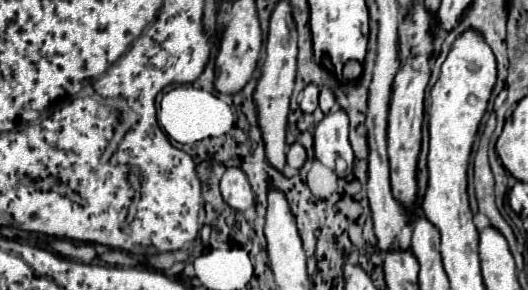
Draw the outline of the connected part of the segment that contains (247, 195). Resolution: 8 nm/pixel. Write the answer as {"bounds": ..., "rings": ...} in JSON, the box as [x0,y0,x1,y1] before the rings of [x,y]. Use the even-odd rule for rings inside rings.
{"bounds":[220,167,254,211],"rings":[[[228,167],[226,173],[222,175],[220,181],[220,191],[224,201],[236,209],[236,211],[246,211],[254,207],[254,193],[248,183],[246,173],[240,167]]]}

